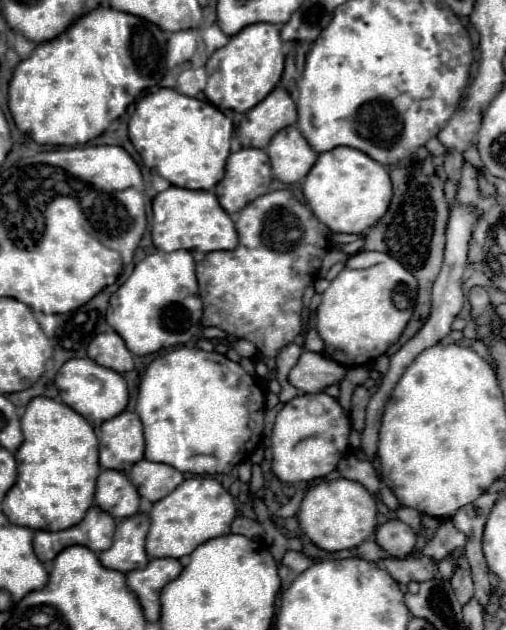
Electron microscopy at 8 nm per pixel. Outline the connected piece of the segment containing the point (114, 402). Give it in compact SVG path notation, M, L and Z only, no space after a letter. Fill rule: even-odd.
M88 357L66 361L56 375L56 385L60 389L62 401L92 425L102 425L102 421L116 417L126 409L128 403L128 387L124 377L114 373L114 369L106 369L96 361L90 361Z

